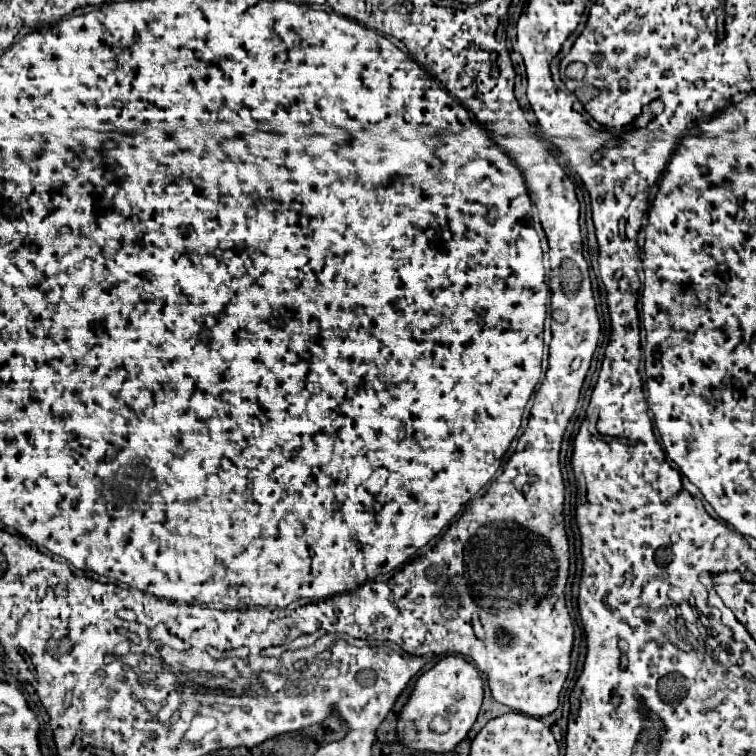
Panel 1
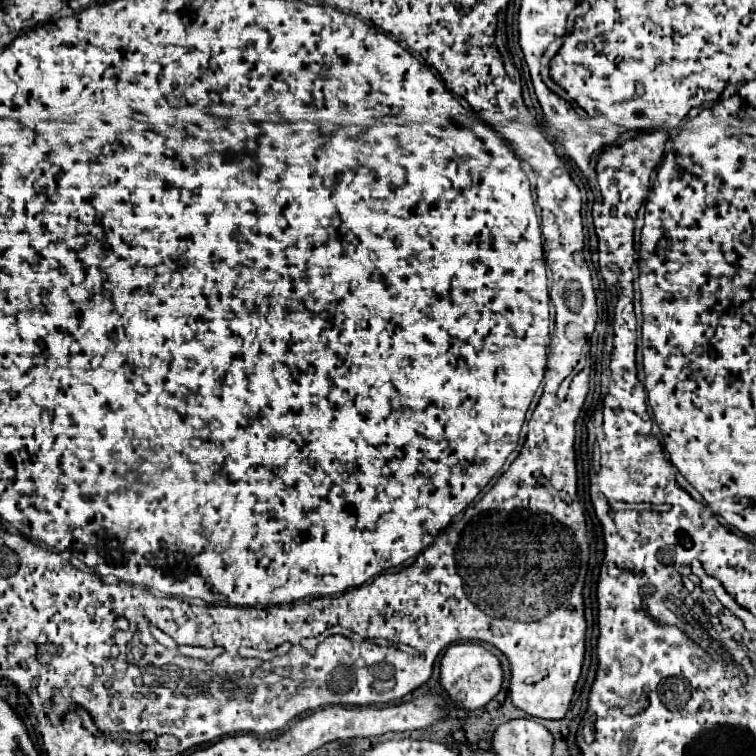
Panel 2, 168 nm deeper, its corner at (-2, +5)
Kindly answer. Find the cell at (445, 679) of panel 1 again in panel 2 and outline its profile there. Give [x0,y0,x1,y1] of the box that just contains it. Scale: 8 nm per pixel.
[439,643,503,711]

